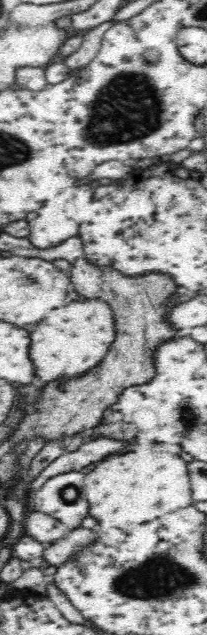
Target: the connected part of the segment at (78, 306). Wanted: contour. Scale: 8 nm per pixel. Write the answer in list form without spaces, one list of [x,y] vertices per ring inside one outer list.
[[[85,298],[71,301],[61,308],[54,309],[46,317],[44,325],[34,331],[32,351],[34,363],[38,365],[38,377],[42,384],[56,377],[76,377],[92,367],[96,367],[110,351],[116,339],[116,315],[113,307],[102,298]]]

